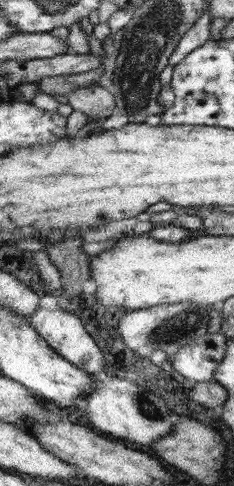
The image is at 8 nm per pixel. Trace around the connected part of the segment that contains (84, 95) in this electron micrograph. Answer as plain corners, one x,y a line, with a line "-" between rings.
97,84
76,88
65,95
73,110
83,112
88,117
109,117
114,113
114,96

